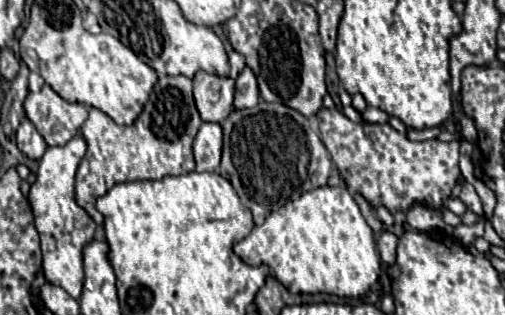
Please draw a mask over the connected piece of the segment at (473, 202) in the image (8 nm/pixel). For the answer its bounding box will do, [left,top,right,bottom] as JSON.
[460,179,482,215]

